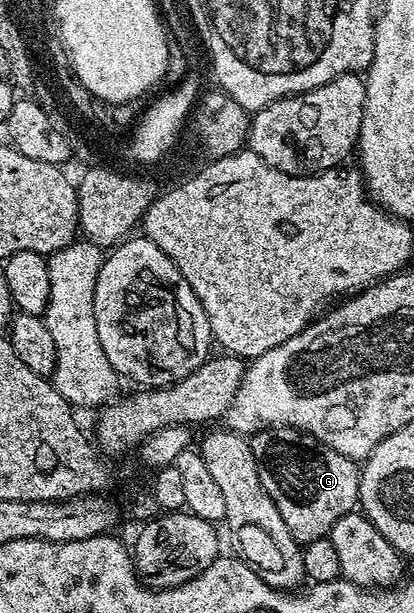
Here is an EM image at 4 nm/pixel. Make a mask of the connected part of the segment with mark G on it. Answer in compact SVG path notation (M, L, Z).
M271 426L250 435L253 460L257 460L257 476L265 484L265 492L277 504L285 528L296 542L306 544L330 535L333 524L341 516L352 513L360 501L360 467L356 459L341 456L341 452L324 452L317 439L292 426Z

